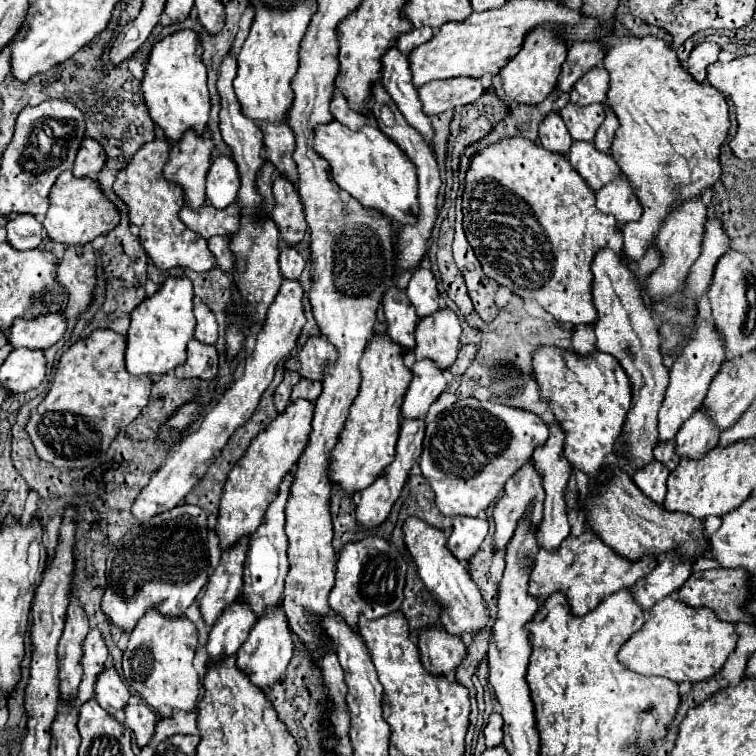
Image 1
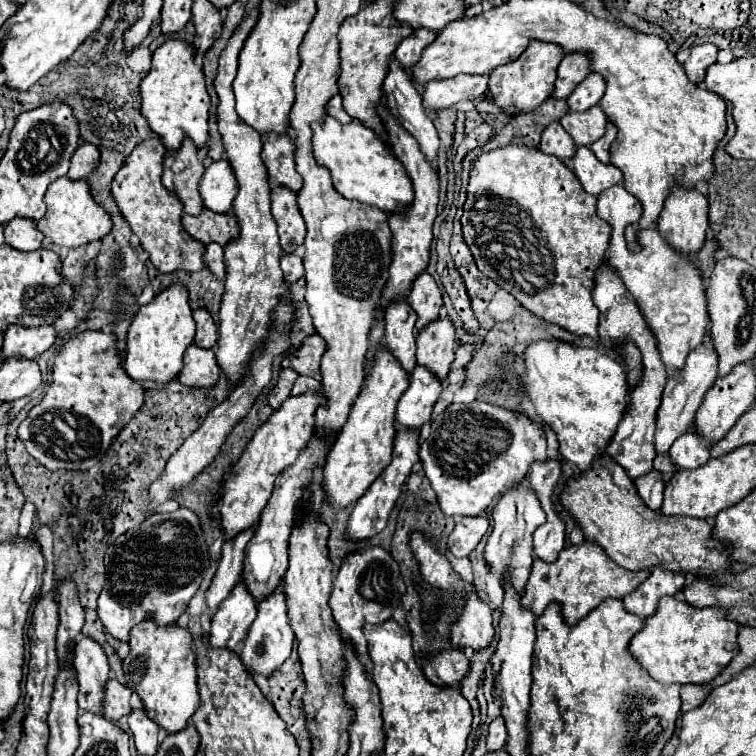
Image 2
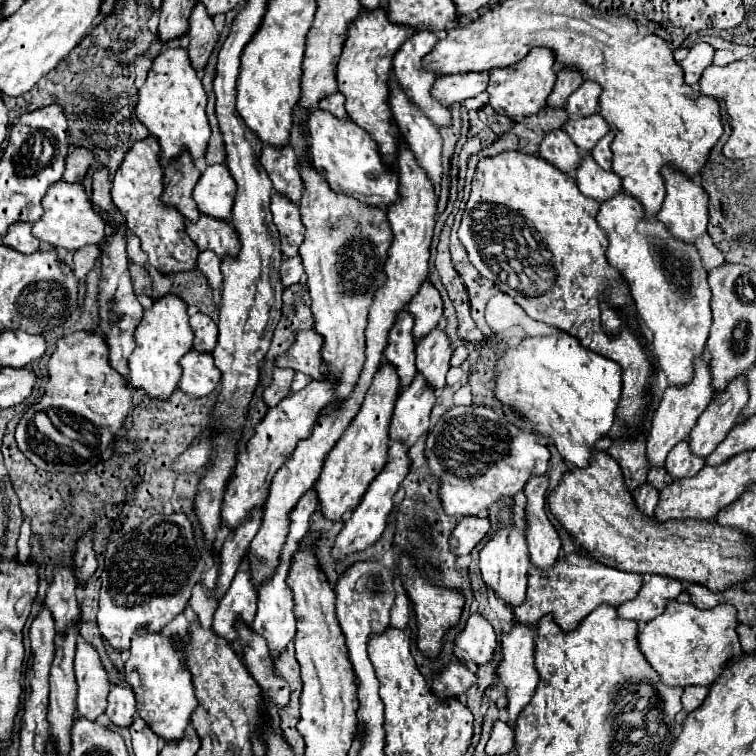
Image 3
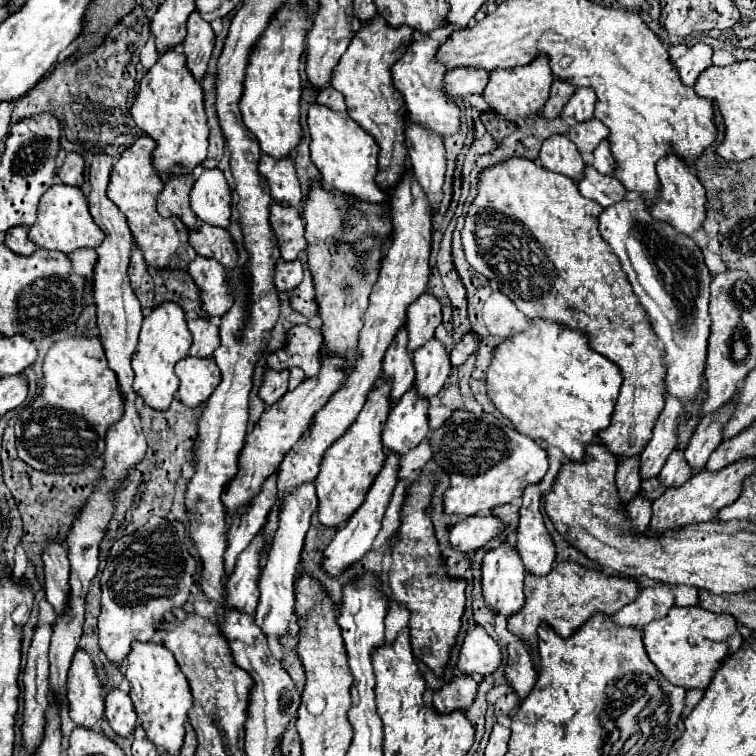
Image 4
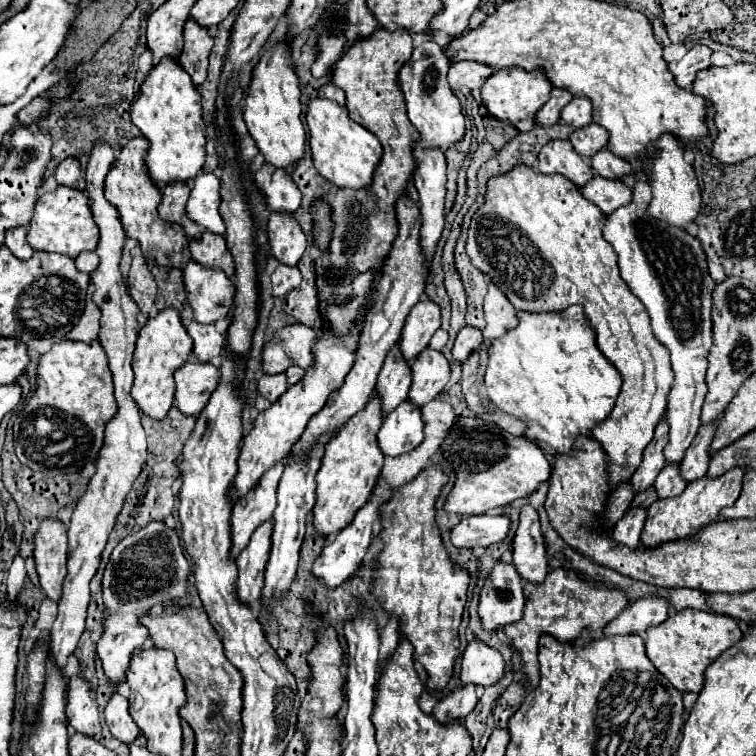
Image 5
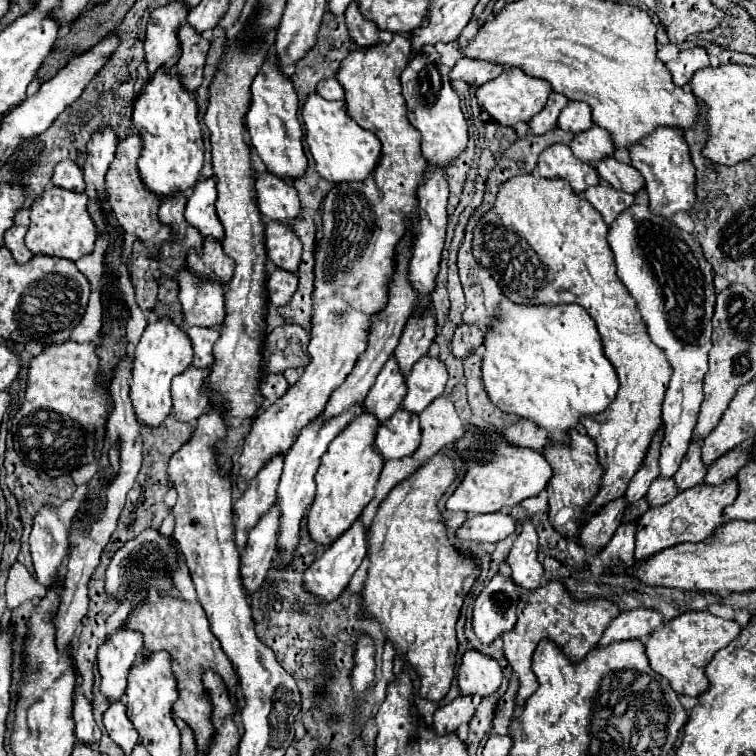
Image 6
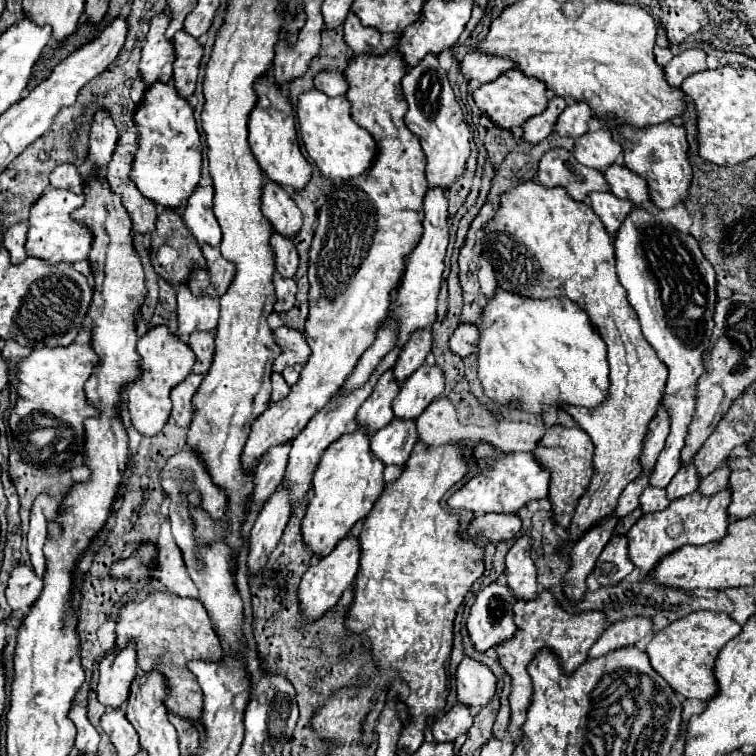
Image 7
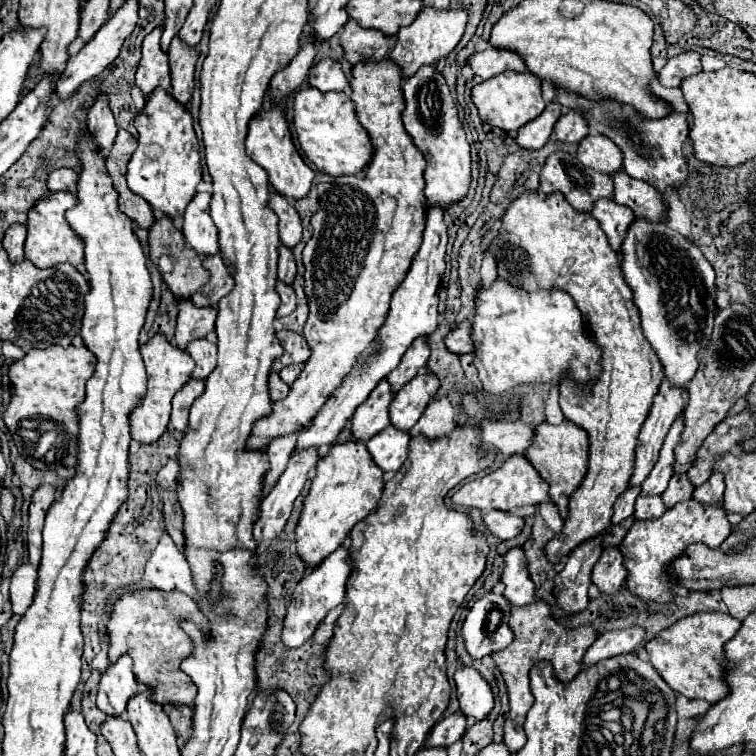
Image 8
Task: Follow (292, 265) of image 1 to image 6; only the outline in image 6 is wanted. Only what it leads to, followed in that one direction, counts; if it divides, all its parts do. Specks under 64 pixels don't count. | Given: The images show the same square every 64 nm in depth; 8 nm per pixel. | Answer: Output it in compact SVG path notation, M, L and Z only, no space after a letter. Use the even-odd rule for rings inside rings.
M276 268L274 274L268 278L270 306L272 308L286 306L292 300L296 288L298 288L298 276L292 272L282 272L282 268Z

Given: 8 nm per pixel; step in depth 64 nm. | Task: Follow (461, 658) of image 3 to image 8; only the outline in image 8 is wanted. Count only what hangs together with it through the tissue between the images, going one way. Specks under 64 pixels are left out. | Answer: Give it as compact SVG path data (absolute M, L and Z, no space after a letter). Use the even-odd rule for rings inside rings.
M462 666L454 674L454 682L458 692L460 712L466 718L472 718L474 722L484 720L494 708L494 696L484 676L480 676L474 668Z

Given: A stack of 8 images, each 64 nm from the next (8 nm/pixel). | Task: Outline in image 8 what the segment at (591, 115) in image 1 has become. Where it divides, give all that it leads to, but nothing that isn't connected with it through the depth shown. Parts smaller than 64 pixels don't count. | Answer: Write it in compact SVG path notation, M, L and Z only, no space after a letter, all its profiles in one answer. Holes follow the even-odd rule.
M590 134L578 144L578 160L584 166L610 176L622 168L620 148L602 134Z

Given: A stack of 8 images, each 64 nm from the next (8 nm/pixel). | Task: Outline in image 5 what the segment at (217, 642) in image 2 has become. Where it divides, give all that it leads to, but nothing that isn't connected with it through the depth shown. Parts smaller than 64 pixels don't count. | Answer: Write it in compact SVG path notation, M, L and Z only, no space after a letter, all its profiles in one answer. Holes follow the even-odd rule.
M266 520L266 524L260 524L252 534L250 544L236 560L238 562L238 582L236 582L238 598L248 606L258 604L258 598L264 588L264 570L270 556L272 530L274 530L272 520Z

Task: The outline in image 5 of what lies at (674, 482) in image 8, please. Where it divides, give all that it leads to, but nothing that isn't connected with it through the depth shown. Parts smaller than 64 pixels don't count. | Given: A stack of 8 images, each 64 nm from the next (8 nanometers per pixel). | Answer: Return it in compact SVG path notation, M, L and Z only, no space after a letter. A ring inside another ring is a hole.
M716 424L700 426L694 442L686 450L686 456L684 456L682 464L680 464L680 476L682 476L684 482L694 482L694 480L700 480L700 478L706 476L708 462L710 462L708 444L712 440L714 428L716 428Z

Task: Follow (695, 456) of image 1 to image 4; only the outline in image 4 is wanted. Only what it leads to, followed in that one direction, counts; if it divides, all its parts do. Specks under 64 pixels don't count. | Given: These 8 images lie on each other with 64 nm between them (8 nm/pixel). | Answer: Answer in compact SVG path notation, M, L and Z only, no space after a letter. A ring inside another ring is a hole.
M672 452L664 464L664 468L658 474L658 480L664 488L676 488L682 486L684 482L688 482L692 476L690 468L686 466L684 460L684 452Z

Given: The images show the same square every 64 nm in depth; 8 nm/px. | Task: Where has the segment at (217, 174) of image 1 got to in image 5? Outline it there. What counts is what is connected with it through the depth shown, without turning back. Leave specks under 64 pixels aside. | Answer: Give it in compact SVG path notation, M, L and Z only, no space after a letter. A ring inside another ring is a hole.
M200 174L188 198L186 214L192 222L214 234L224 234L226 226L218 212L220 206L220 180L214 174Z

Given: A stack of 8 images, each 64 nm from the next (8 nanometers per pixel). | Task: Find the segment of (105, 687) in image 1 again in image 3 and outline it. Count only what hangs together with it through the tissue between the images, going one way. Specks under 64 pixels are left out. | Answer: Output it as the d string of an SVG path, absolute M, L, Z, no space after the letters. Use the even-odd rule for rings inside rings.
M110 688L106 716L118 728L128 728L136 716L136 700L130 688Z

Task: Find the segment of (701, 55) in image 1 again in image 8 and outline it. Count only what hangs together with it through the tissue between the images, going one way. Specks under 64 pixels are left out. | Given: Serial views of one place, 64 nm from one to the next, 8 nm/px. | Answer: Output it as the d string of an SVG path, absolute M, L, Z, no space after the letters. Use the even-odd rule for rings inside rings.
M682 52L674 58L668 58L662 70L658 70L658 80L662 86L680 86L680 82L692 74L702 72L700 54L696 52Z

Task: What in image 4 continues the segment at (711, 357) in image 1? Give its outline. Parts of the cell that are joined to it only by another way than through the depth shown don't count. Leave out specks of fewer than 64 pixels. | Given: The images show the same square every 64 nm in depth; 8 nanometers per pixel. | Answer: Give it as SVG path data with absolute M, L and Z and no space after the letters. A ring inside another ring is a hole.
M666 394L666 406L654 426L654 436L646 444L640 456L640 478L642 480L658 476L666 458L674 450L674 420L678 418L678 414L682 414L682 404L678 404L678 400Z

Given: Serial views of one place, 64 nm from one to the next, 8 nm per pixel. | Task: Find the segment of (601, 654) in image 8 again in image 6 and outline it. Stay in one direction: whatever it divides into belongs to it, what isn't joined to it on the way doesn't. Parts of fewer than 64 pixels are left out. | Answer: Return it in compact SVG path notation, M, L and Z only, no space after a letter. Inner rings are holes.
M646 608L628 610L624 614L618 614L610 622L610 626L604 630L598 642L598 648L606 648L612 642L620 642L620 640L642 640L650 636L660 624L662 624L662 616L654 610L646 610Z

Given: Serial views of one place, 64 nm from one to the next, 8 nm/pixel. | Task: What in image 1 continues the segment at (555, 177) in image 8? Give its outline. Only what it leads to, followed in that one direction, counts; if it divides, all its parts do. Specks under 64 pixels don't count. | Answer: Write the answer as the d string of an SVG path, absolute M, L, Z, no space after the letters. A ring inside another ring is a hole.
M546 116L540 128L540 144L542 148L558 154L568 154L572 140L570 134L566 132L566 126L562 124L560 116Z

